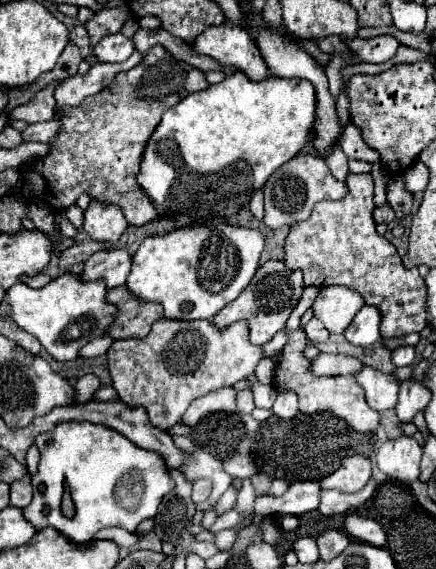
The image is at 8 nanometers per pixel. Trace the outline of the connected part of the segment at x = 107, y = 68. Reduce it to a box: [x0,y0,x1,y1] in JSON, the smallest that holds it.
[55,51,143,107]

